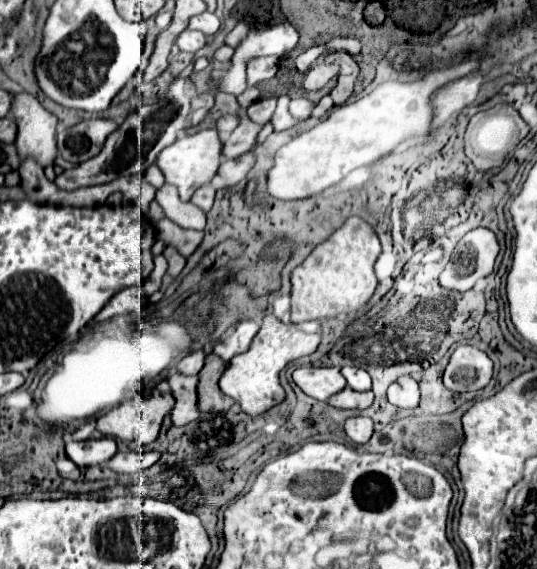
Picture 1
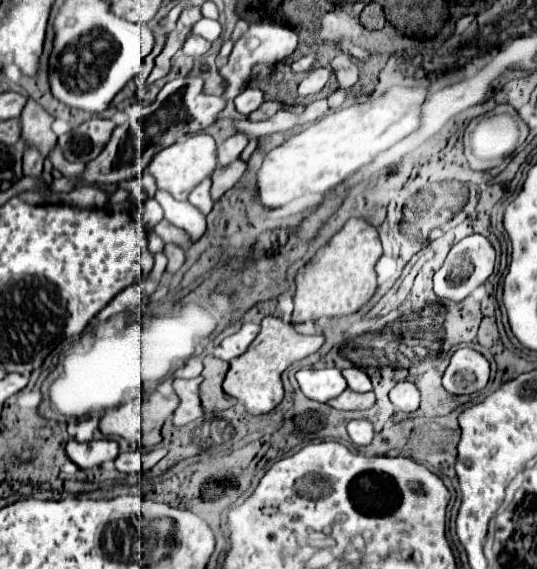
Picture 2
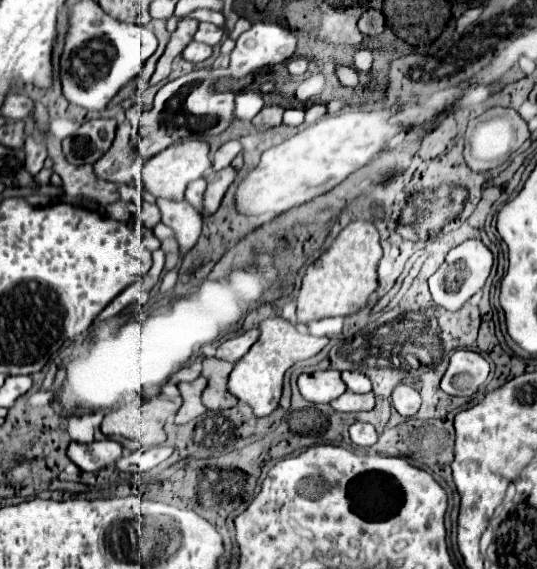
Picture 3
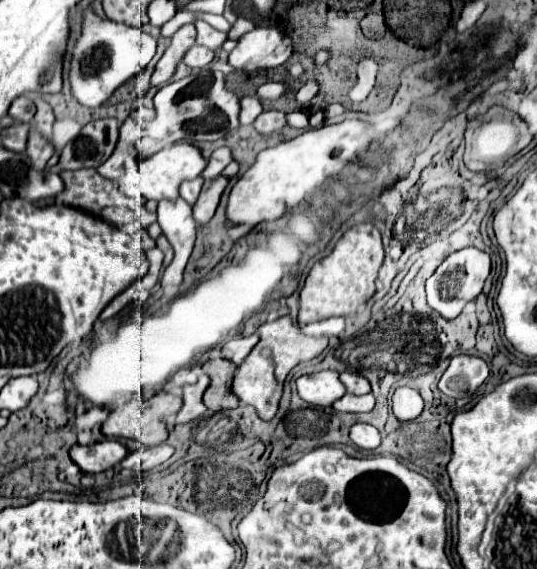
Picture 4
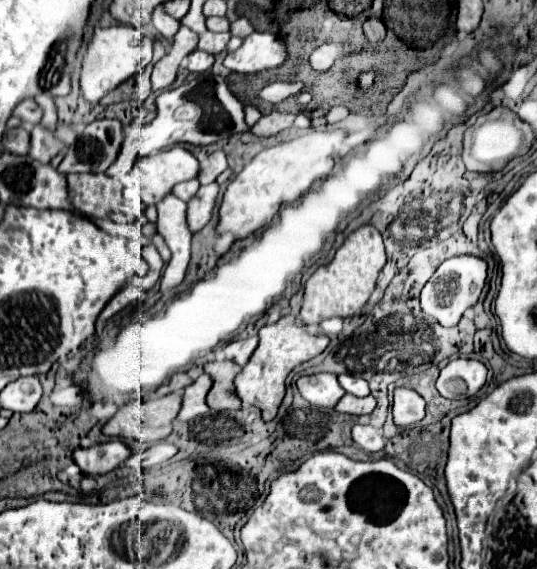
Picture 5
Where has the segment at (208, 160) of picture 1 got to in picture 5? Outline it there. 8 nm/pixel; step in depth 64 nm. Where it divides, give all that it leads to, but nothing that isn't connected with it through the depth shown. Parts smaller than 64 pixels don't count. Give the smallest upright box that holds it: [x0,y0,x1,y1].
[132,144,200,204]

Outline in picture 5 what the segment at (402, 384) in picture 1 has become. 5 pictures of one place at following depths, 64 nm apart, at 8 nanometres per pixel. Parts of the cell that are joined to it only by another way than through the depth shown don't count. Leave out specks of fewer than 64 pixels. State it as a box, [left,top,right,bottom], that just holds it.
[392,388,426,428]

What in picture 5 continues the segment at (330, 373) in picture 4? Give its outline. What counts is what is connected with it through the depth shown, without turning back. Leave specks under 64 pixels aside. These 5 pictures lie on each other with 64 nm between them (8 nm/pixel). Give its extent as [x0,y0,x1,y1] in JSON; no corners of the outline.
[296,372,346,408]

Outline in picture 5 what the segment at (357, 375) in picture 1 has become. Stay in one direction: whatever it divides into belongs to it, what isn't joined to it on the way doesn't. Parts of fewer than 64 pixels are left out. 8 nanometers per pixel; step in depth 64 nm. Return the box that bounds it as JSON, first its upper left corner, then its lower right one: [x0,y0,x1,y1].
[338,374,370,396]

